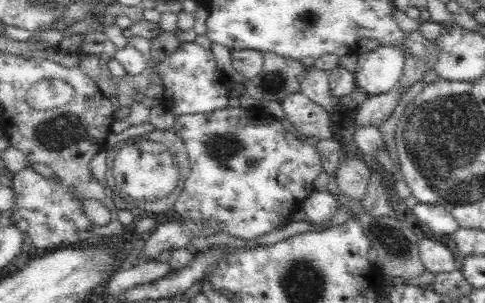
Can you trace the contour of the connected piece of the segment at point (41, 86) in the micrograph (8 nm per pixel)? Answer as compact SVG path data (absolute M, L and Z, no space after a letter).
M42 79L32 84L25 94L25 101L34 110L52 110L66 106L74 100L76 90L62 79Z

